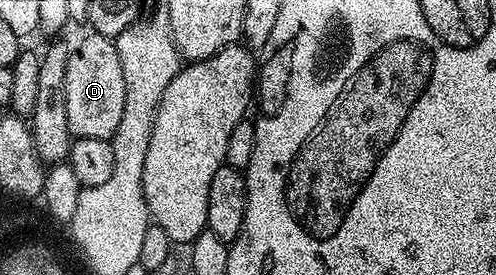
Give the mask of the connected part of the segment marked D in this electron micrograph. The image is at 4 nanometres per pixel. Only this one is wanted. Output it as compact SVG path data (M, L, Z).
M89 33L89 38L80 42L80 47L73 49L68 56L66 68L66 116L70 120L70 132L76 138L111 139L112 133L122 121L122 108L126 100L126 80L122 76L122 60L113 39L101 34Z

